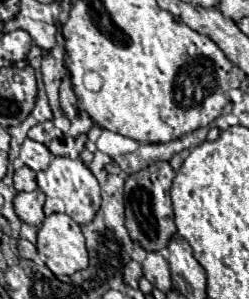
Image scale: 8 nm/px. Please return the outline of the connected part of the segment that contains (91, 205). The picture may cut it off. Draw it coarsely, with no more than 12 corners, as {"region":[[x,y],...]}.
{"region":[[81,159],[37,173],[45,215],[93,221],[101,189]]}

